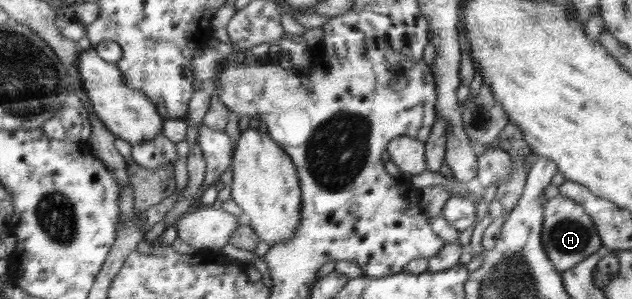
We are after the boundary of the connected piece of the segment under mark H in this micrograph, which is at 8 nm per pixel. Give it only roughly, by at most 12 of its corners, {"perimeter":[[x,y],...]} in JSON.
{"perimeter":[[544,205],[542,246],[563,273],[603,247],[584,207]]}

